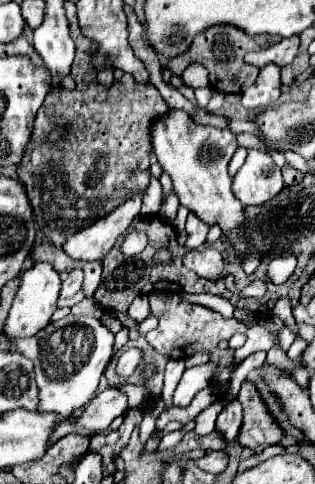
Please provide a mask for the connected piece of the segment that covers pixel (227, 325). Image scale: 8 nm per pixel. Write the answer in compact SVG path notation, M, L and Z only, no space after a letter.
M153 292L149 294L149 304L151 304L151 314L159 320L159 326L145 334L145 340L163 356L169 358L187 358L195 352L209 350L211 360L219 364L219 370L233 360L233 350L219 350L217 342L229 340L235 332L245 332L247 326L237 322L235 318L223 318L221 314L183 300L175 292Z

